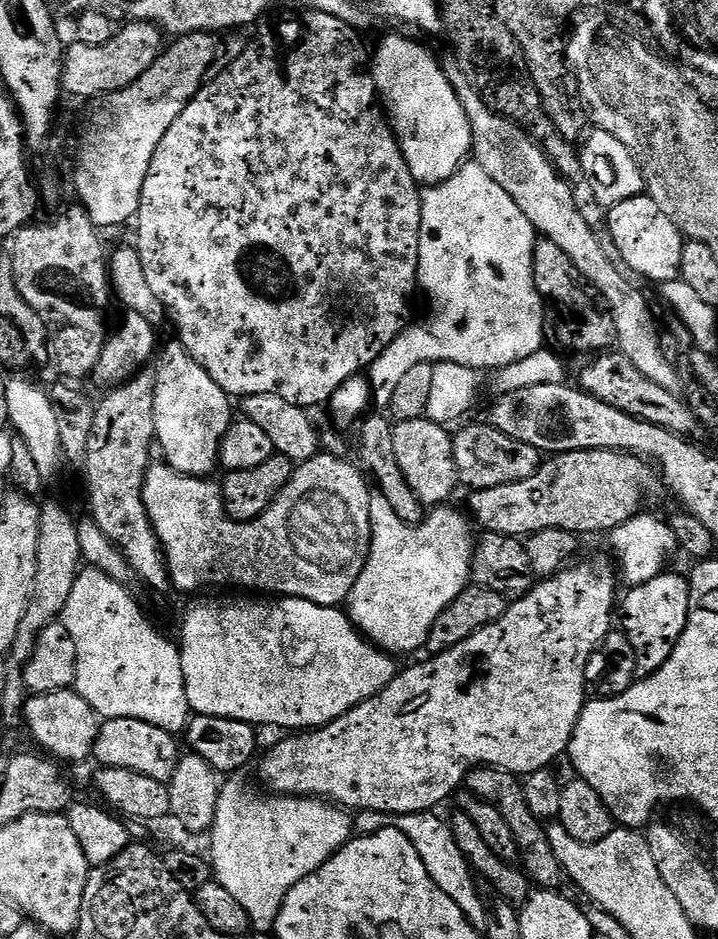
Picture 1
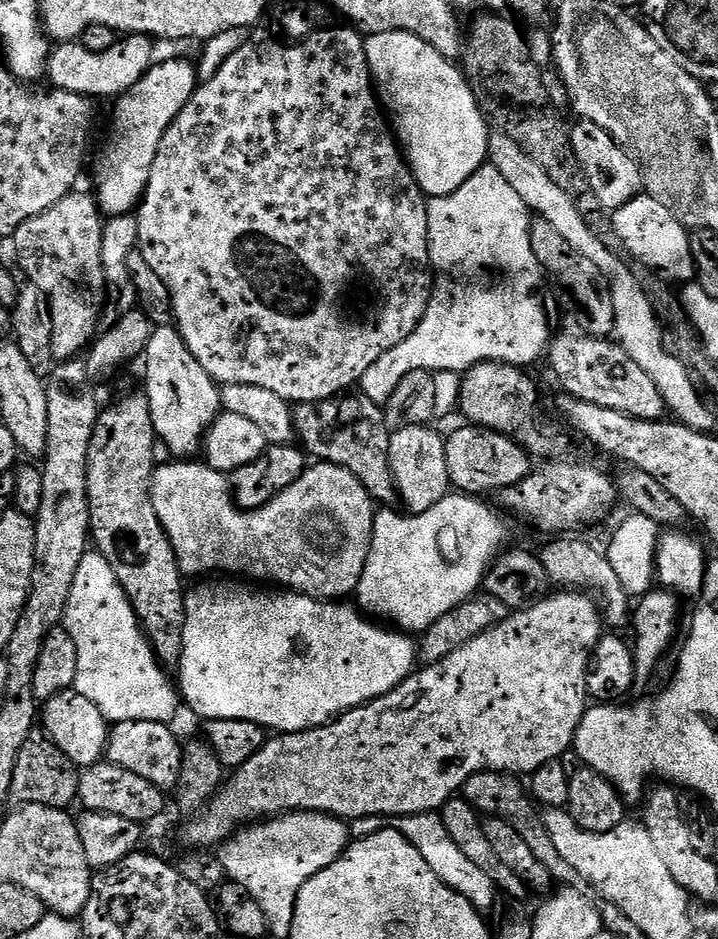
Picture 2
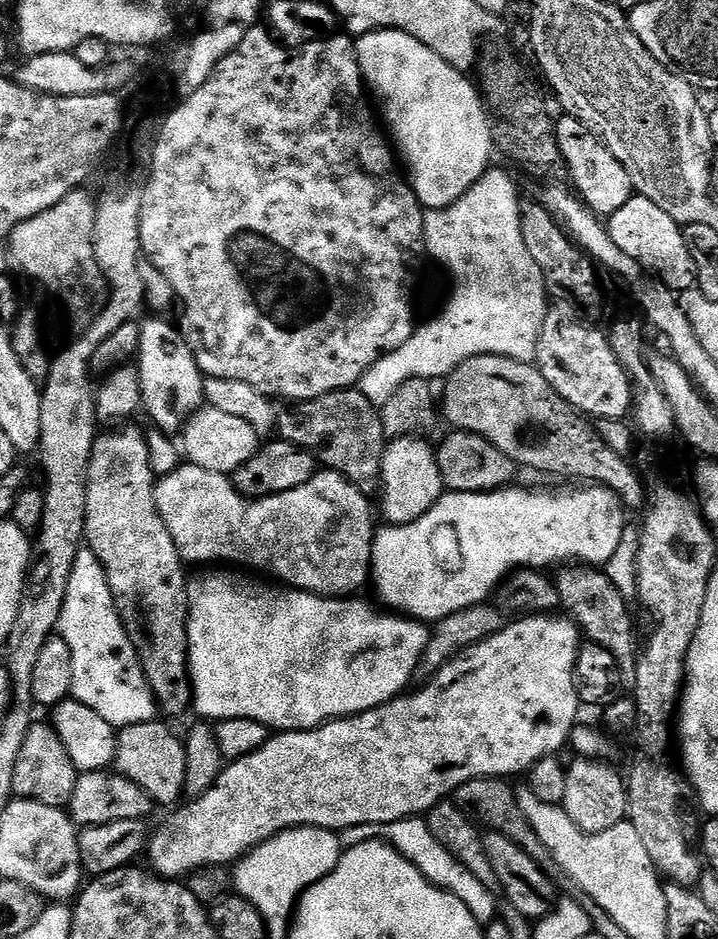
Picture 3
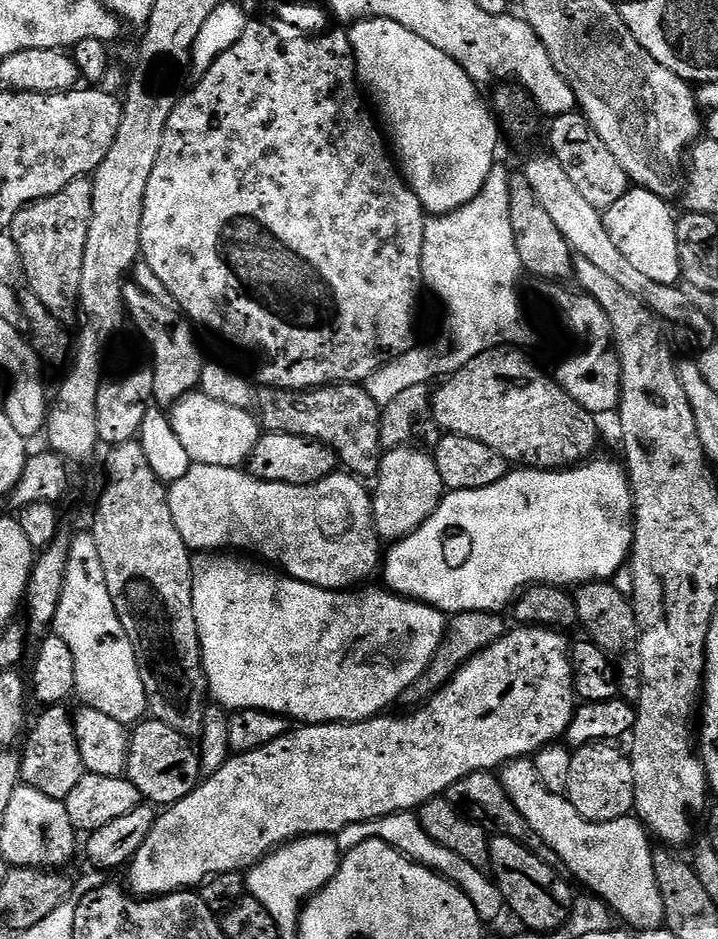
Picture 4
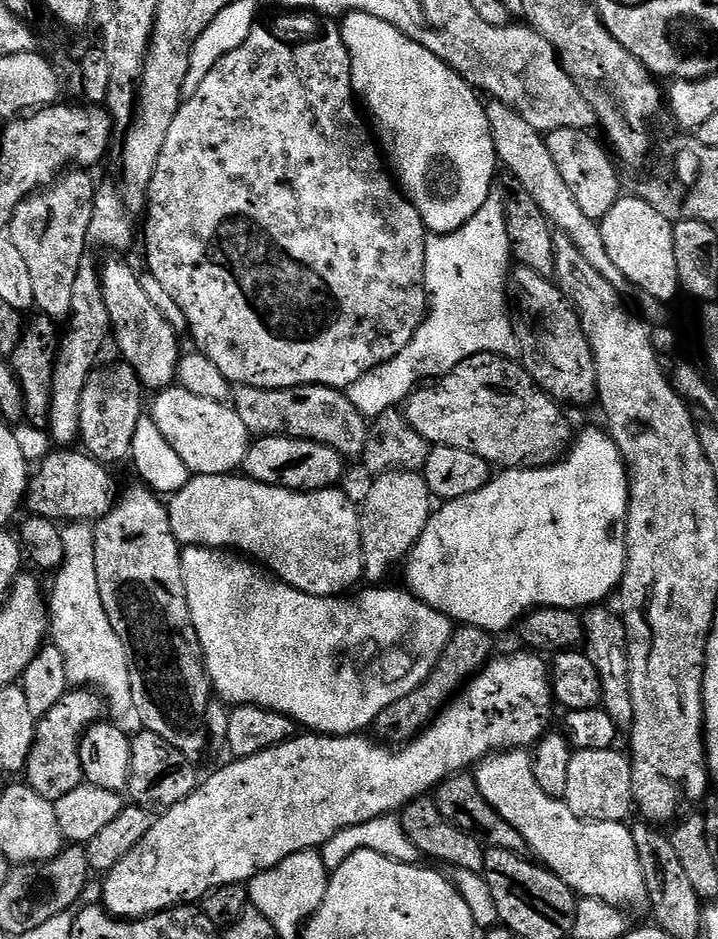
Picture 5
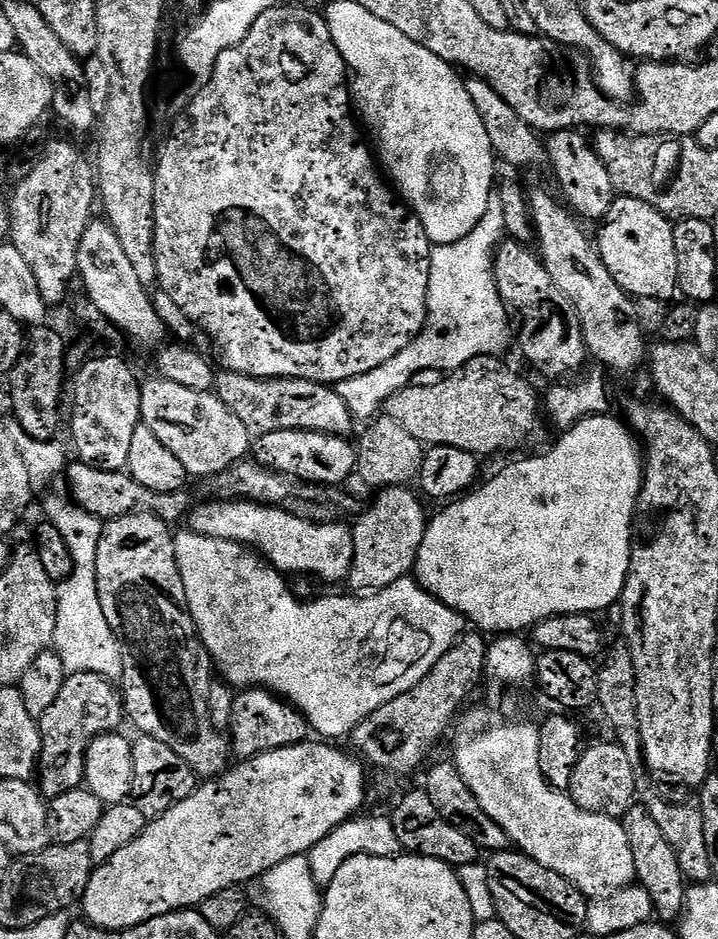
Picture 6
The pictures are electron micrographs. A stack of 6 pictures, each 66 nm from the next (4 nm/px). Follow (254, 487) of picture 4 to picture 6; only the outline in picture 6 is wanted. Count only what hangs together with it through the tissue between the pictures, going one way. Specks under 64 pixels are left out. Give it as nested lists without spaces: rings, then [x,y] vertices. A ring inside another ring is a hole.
[[[211,499],[191,509],[186,520],[191,531],[243,544],[263,556],[280,573],[292,578],[315,578],[328,584],[347,581],[354,562],[354,538],[347,523],[315,524],[304,516],[287,512],[289,509],[284,506],[257,504],[254,500]]]

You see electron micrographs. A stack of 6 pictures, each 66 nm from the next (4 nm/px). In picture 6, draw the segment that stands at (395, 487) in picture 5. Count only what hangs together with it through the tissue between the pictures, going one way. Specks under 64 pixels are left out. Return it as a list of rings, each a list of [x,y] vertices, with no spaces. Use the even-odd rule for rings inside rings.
[[[393,486],[377,491],[376,501],[355,517],[356,524],[351,525],[354,562],[346,581],[347,587],[353,588],[349,588],[353,593],[381,592],[386,586],[405,579],[415,569],[430,516],[424,513],[425,501],[412,490],[408,486]]]

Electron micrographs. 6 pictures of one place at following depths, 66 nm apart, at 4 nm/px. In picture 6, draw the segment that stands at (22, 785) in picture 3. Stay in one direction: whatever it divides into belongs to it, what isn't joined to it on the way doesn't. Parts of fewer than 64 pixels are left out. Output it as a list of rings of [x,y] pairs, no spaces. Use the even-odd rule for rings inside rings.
[[[74,672],[69,675],[62,686],[62,694],[50,705],[50,710],[39,717],[40,737],[42,738],[42,750],[40,751],[40,767],[38,769],[38,791],[41,796],[49,801],[58,798],[62,794],[70,794],[70,790],[81,787],[84,784],[84,771],[90,742],[94,738],[106,736],[117,731],[120,723],[125,723],[124,698],[118,691],[113,681],[107,680],[102,674],[90,674],[89,672]]]

